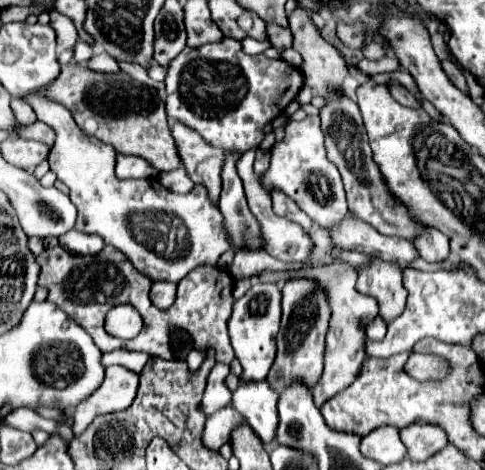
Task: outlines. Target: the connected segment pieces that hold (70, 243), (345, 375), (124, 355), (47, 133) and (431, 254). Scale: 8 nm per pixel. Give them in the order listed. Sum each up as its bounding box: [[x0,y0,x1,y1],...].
[[60,229,104,255],[258,257,378,407],[102,349,148,373],[16,121,54,145],[414,227,450,261]]

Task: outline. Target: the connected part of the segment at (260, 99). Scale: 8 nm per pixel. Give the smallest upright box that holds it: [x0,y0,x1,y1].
[166,39,302,151]

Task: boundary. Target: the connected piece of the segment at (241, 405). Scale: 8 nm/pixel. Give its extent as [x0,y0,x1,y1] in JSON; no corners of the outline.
[232,383,278,445]

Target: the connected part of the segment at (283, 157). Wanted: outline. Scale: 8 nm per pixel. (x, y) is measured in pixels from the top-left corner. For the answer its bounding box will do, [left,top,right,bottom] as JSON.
[262,117,348,227]

